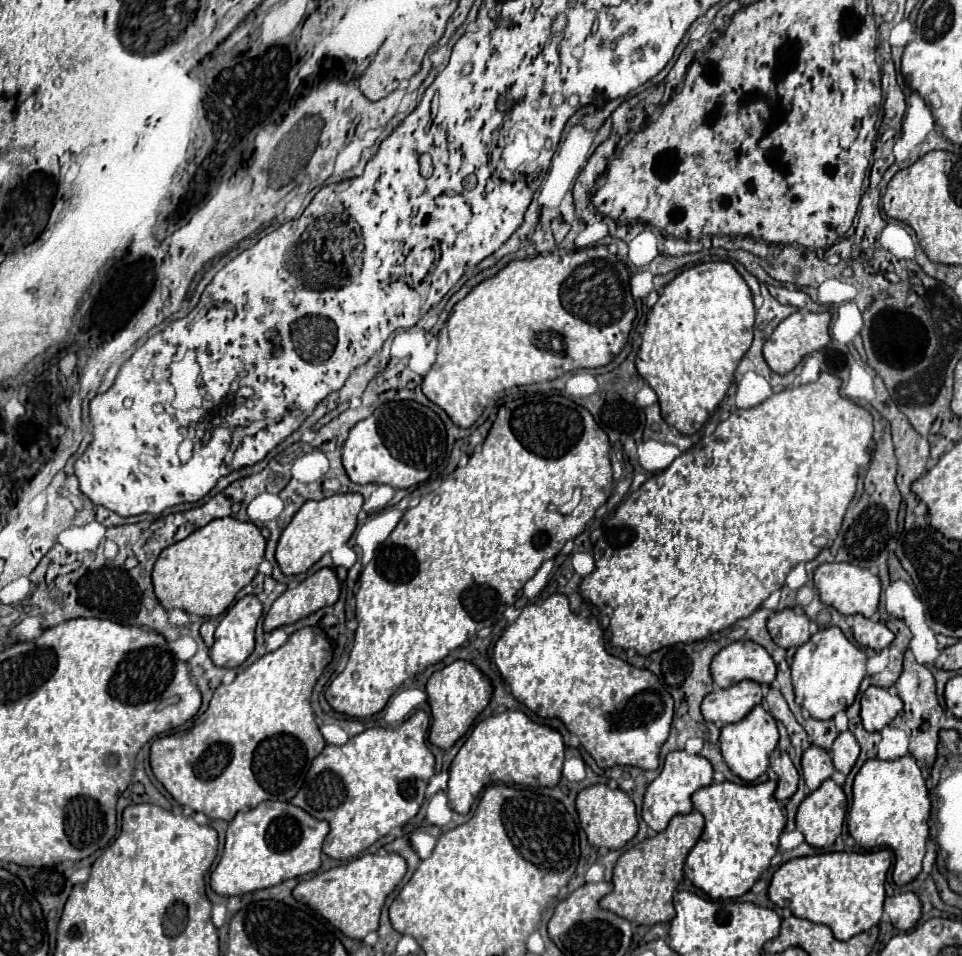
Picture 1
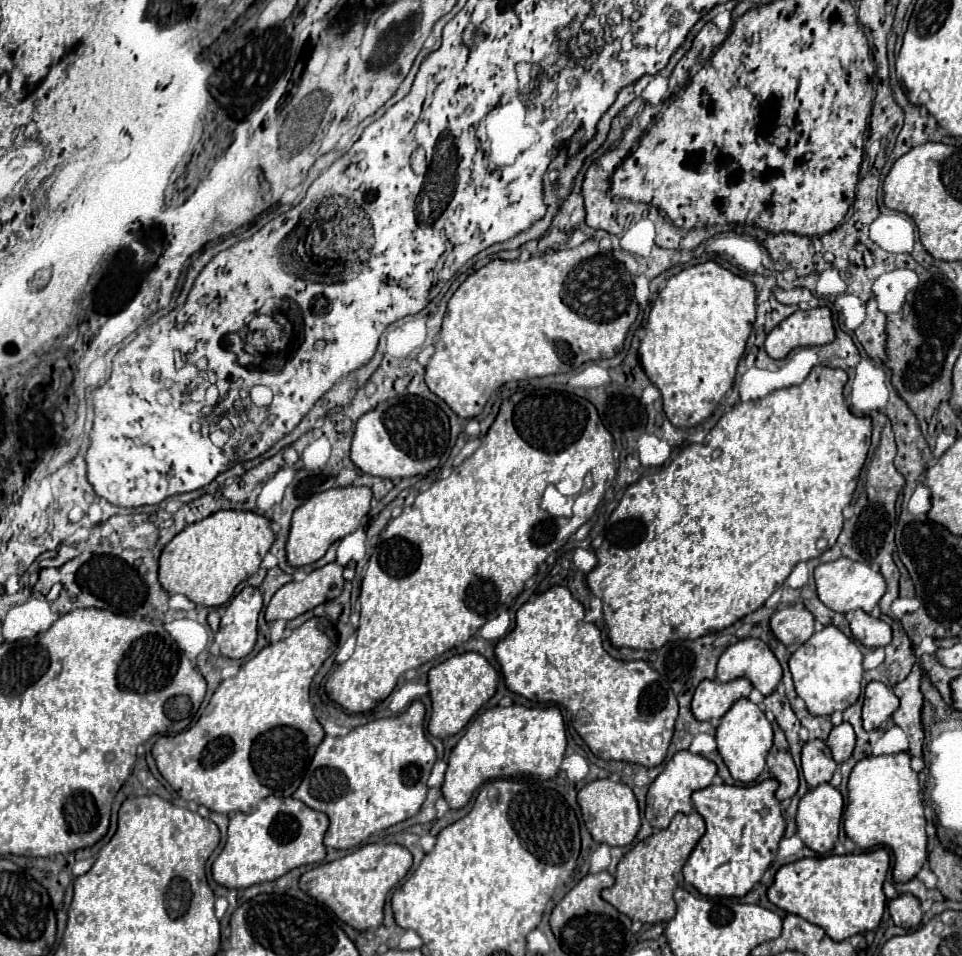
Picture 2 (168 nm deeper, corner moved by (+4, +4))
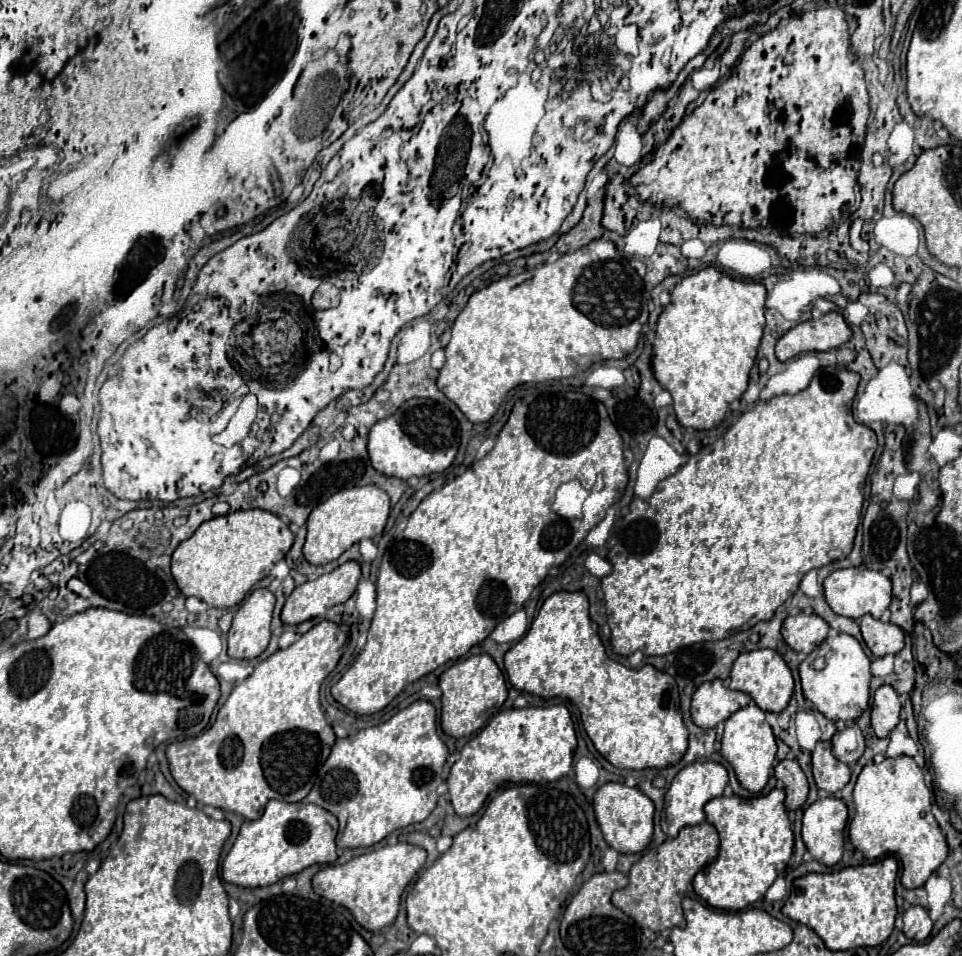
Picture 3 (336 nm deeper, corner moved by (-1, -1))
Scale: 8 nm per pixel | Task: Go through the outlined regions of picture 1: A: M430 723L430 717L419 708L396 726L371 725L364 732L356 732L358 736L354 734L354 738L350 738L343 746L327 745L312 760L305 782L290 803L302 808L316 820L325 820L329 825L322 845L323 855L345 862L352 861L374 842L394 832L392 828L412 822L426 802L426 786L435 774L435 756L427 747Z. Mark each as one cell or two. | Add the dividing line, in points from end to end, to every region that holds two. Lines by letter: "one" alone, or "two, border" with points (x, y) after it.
A: one

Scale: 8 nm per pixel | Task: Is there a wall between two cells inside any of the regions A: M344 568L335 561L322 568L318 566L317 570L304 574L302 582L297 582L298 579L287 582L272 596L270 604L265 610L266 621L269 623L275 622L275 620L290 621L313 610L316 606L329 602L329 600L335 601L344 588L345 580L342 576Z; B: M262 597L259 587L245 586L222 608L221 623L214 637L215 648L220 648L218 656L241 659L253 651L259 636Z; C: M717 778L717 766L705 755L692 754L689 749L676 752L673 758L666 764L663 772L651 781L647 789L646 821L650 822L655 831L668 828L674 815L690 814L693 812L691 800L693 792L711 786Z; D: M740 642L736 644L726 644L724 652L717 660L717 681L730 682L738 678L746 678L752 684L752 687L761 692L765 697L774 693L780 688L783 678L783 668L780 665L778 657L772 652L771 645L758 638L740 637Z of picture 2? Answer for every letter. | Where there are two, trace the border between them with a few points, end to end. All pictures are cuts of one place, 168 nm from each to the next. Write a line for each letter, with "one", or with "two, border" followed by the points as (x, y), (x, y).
A: one
B: one
C: one
D: one

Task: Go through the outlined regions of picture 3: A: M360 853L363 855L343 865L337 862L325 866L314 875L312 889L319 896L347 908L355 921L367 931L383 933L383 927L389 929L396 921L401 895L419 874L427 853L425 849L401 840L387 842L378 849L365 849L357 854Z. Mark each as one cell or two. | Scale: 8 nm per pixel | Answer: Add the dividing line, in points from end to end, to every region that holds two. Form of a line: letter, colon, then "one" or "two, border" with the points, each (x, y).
A: one

